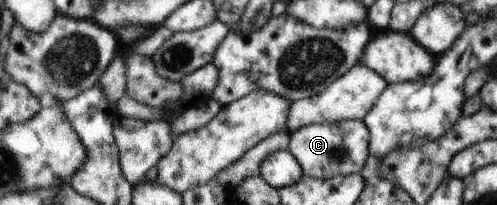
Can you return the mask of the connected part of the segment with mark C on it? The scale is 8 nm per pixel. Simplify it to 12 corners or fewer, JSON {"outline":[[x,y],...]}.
{"outline":[[362,120],[303,125],[287,148],[316,179],[360,173]]}

